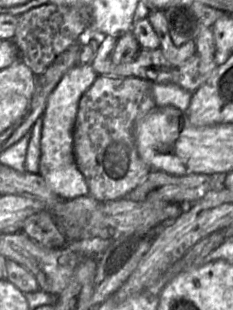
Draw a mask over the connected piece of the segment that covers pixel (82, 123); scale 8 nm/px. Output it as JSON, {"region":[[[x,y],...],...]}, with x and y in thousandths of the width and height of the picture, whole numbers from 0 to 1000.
{"region":[[[421,242],[352,306],[313,419],[313,484],[382,629],[425,652],[506,645],[592,600],[648,542],[601,506],[575,439],[588,394],[670,345],[639,261]]]}

